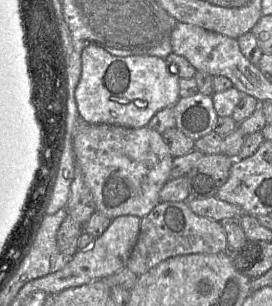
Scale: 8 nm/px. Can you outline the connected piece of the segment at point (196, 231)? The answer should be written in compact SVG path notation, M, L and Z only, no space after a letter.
M186 201L159 202L141 219L141 229L126 267L141 276L161 262L179 255L217 254L227 250L226 231L219 221L195 214Z

